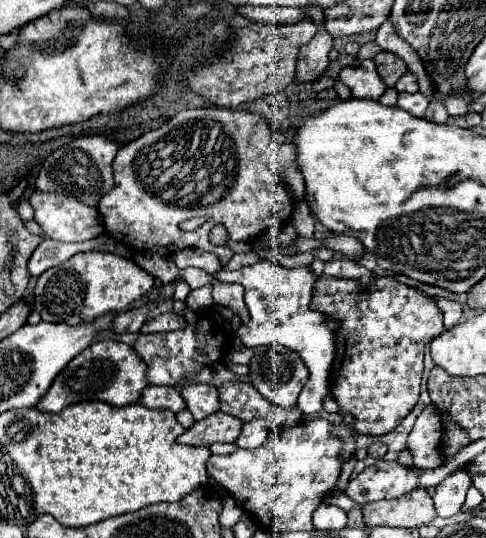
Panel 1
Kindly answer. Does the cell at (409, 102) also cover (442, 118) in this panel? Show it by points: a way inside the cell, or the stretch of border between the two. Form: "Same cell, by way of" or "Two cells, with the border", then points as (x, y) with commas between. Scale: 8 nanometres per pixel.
Two cells, with the border (424, 117), (426, 108), (429, 106), (429, 101)

